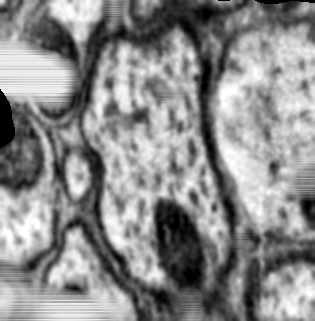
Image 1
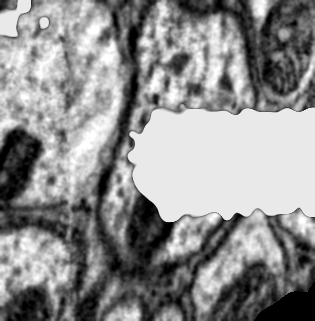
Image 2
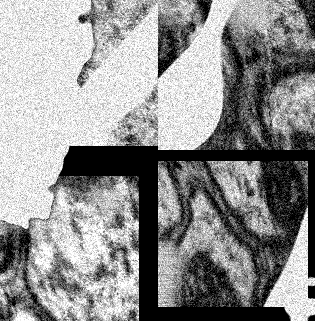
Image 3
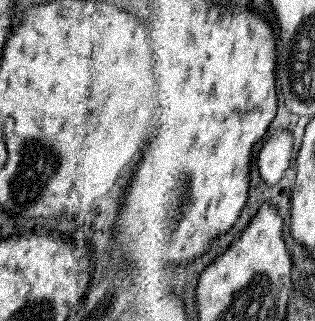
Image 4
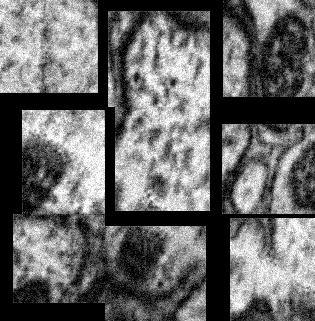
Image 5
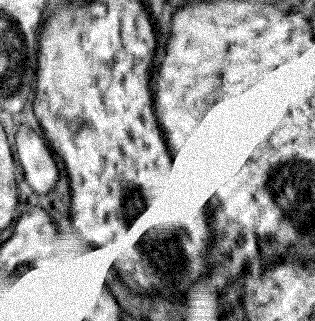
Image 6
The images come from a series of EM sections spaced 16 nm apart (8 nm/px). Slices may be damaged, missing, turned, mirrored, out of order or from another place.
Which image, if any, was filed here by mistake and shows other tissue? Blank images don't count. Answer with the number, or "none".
none

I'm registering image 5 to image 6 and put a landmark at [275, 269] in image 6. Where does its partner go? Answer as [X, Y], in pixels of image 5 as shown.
[53, 221]

